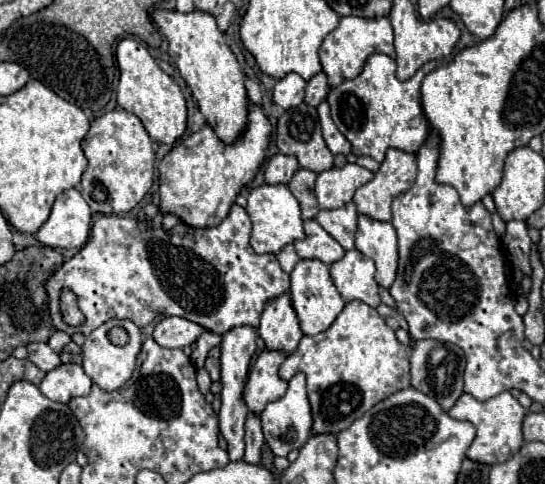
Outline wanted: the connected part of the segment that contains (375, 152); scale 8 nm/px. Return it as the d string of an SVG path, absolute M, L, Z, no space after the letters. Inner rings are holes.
M375 53L367 59L365 69L359 77L351 81L343 81L339 87L331 89L327 101L331 105L331 119L337 129L351 143L353 153L357 157L369 155L375 161L383 161L385 151L389 147L401 149L405 153L415 155L419 147L429 137L429 123L421 109L421 81L427 73L431 73L437 63L425 63L409 81L397 81L395 77L395 61L383 53Z

